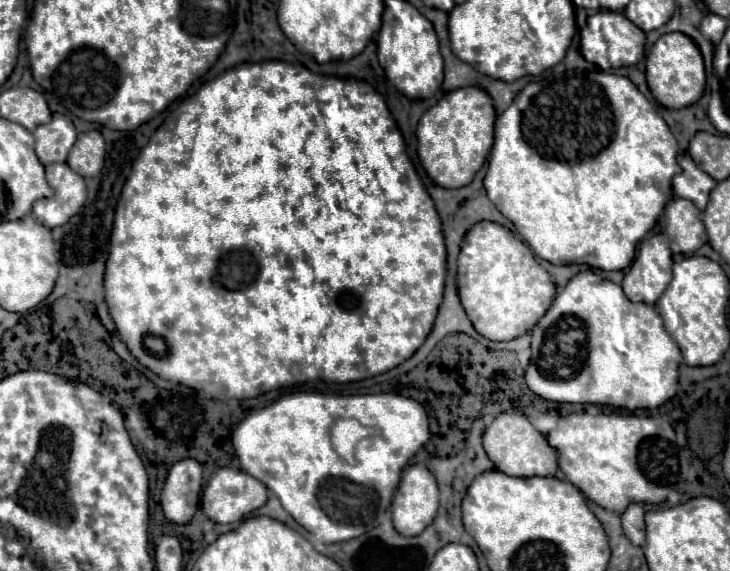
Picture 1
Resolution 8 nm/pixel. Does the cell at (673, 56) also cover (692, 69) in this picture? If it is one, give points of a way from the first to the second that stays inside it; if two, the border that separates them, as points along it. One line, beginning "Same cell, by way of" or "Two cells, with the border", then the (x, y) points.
Same cell, by way of (679, 68)

